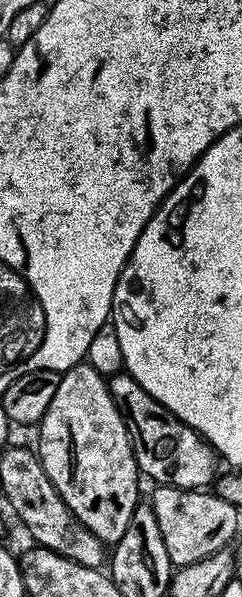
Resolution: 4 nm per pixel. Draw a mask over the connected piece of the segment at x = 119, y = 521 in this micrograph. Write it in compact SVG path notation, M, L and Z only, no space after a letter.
M86 362L75 364L70 370L62 373L59 386L37 430L39 430L37 455L42 462L42 468L53 482L59 497L69 506L72 516L91 533L96 534L104 546L113 546L121 542L129 518L133 516L133 510L141 500L139 496L141 473L136 464L136 456L132 452L131 439L128 438L127 424L111 396L106 377Z

